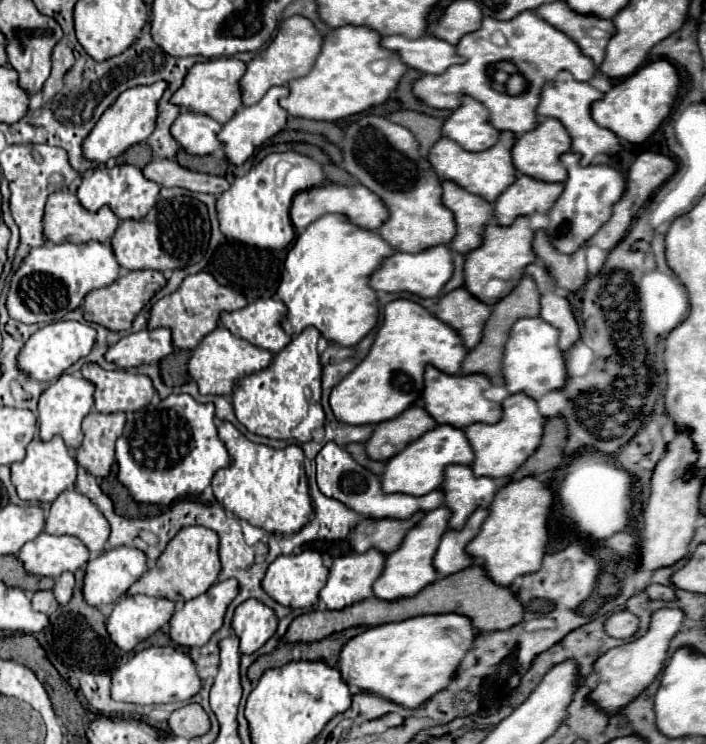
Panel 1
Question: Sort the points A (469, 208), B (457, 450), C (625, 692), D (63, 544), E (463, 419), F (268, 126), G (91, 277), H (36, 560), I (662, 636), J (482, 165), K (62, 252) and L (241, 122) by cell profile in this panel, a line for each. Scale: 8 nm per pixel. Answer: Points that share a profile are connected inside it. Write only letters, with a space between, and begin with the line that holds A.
A
B
C I
D H
E
F L
G K
J

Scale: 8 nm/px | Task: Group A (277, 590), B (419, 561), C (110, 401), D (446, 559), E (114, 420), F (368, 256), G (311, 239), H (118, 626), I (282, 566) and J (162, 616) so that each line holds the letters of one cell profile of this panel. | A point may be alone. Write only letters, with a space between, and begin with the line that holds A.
A I
B
C
D
E
F G
H J

